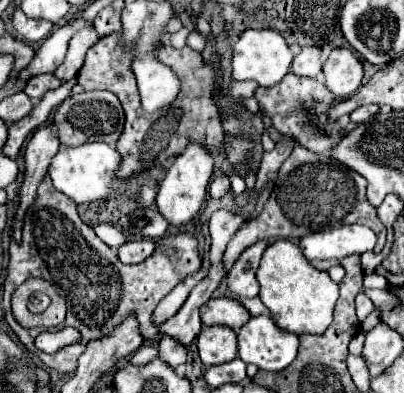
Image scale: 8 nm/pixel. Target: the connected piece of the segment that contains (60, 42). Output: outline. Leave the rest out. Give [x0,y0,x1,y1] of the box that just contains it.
[17,20,89,82]

